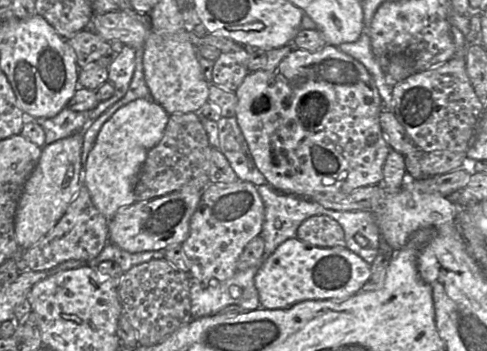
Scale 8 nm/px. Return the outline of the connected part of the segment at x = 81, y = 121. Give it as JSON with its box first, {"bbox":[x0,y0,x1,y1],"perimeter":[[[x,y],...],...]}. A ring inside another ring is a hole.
{"bbox":[23,107,88,145],"perimeter":[[[65,107],[52,118],[35,118],[23,112],[23,122],[39,123],[46,134],[44,143],[49,145],[74,133],[82,132],[84,135],[88,127],[88,112],[76,112]]]}

